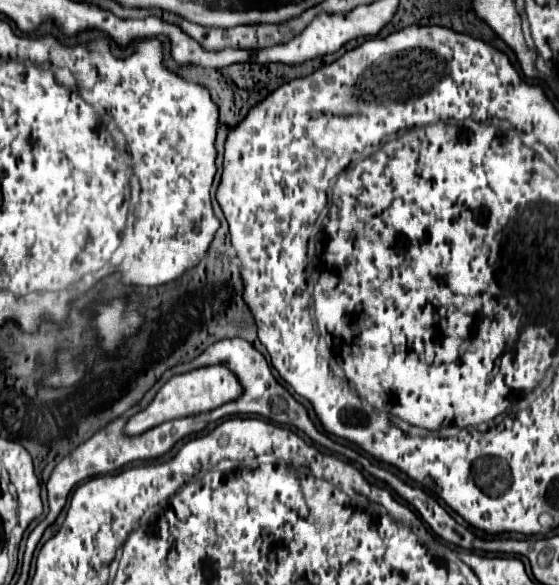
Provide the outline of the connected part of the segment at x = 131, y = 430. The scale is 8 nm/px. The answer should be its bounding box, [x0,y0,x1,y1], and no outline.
[124,364,244,436]

